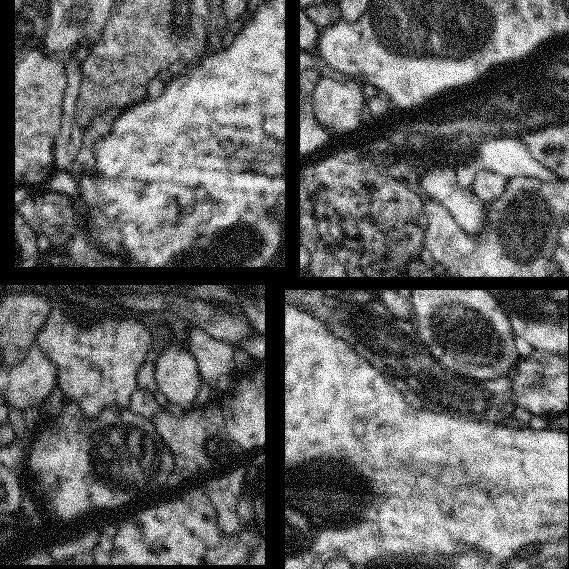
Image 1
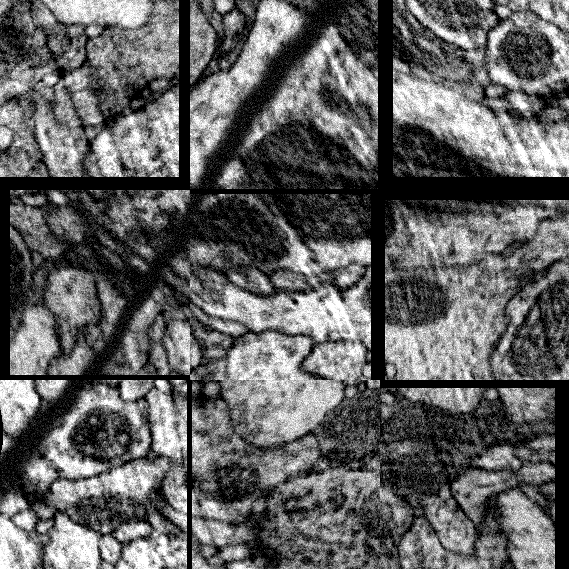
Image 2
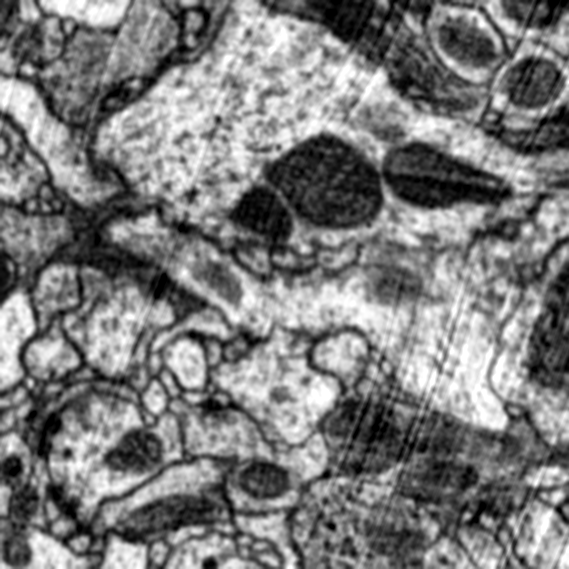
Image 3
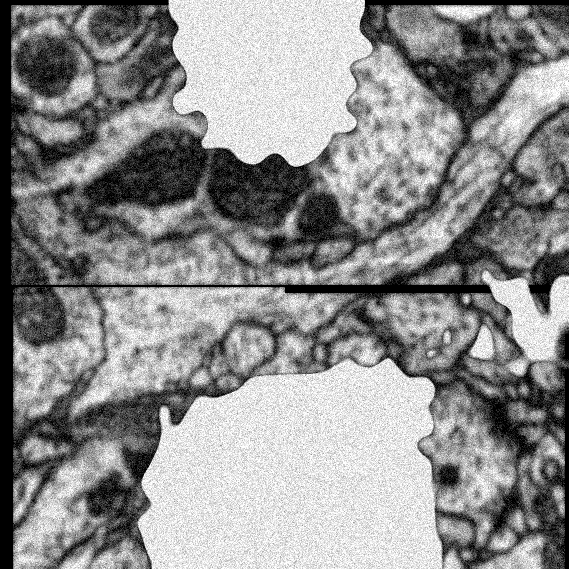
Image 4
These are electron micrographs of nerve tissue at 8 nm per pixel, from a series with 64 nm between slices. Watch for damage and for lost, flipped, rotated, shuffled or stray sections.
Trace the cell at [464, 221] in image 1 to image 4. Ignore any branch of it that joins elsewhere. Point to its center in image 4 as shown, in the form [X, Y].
[77, 560]

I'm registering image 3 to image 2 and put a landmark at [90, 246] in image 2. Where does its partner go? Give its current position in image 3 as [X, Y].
[73, 249]

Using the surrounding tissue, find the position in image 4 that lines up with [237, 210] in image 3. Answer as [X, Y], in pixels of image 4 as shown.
[343, 218]

